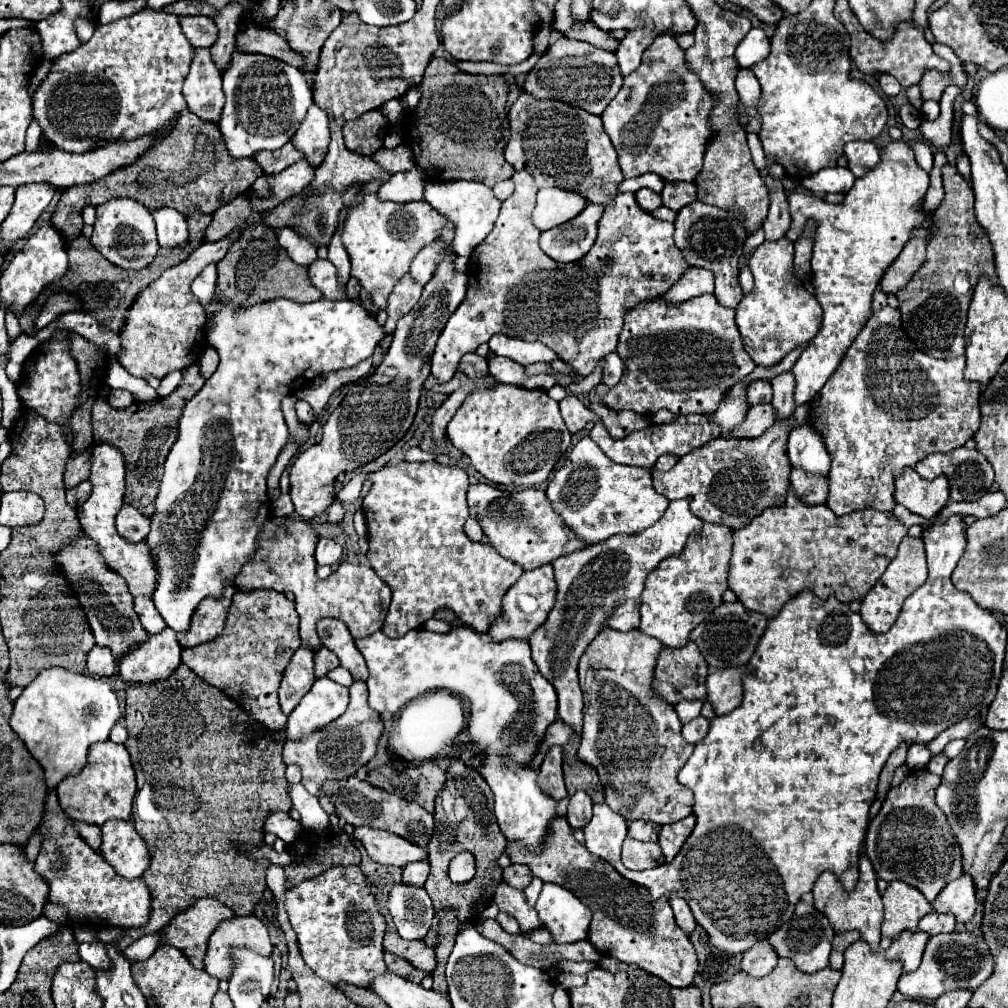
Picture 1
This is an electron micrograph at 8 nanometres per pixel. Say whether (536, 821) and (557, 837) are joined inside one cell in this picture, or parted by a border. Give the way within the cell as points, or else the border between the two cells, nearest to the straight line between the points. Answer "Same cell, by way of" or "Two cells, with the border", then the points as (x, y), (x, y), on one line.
Two cells, with the border (508, 843), (522, 843), (534, 855), (538, 855), (543, 848), (545, 838), (547, 838), (548, 826), (553, 819), (559, 816)

